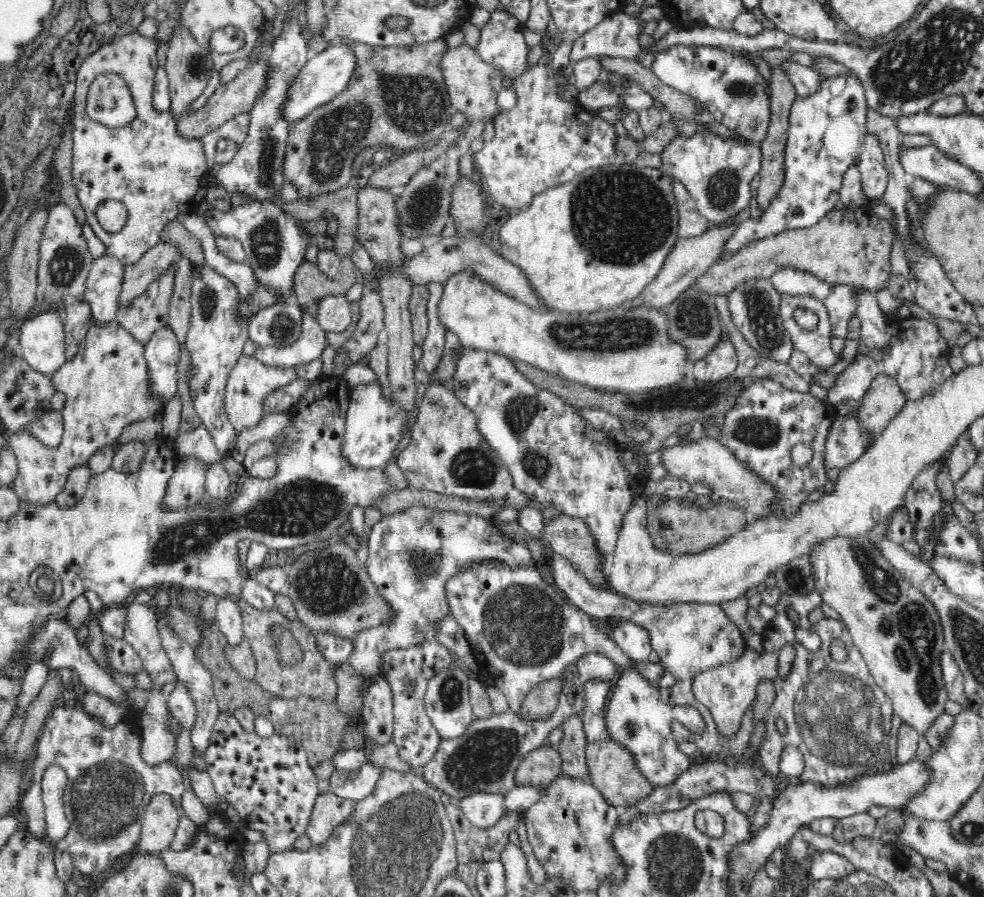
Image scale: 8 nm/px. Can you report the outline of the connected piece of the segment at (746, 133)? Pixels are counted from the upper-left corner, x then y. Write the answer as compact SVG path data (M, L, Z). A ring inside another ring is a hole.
M678 44L655 55L650 68L662 83L694 98L702 108L706 109L710 118L724 124L726 128L741 135L748 142L760 144L766 138L768 123L770 122L769 85L760 75L756 65L748 61L740 51L723 49L713 45Z

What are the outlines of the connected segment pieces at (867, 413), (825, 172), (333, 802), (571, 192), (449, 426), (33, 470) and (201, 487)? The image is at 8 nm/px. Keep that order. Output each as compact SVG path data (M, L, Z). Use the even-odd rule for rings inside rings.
M879 375L866 390L856 419L876 438L904 408L906 401L905 394L893 377Z
M852 72L827 77L815 91L811 96L797 96L794 104L790 107L789 127L783 149L783 183L780 185L779 191L770 201L760 220L751 223L751 228L735 231L729 242L722 248L722 252L736 253L744 245L778 234L782 230L808 228L820 222L838 204L844 173L849 170L851 164L857 162L862 143L870 135L866 129L869 106L862 81Z
M330 792L320 795L315 801L314 810L306 828L306 836L313 847L326 843L338 824L343 824L353 812L356 802L342 799Z
M640 162L590 168L569 183L537 194L527 207L512 213L498 232L500 254L522 269L545 310L583 315L614 309L640 296L679 238L671 182L670 175Z
M428 382L426 394L422 396L418 404L418 414L416 414L416 421L411 432L412 438L408 446L396 458L396 464L404 473L409 488L480 502L500 500L512 490L513 479L498 460L498 455L494 454L494 450L490 449L490 445L477 429L476 415L461 400L458 400L456 393L448 390L442 382Z
M90 320L90 329L87 336L79 346L78 352L67 360L57 372L51 376L54 389L64 393L64 406L61 411L64 421L64 434L58 446L41 446L37 437L24 429L11 432L7 437L7 446L16 455L19 466L14 488L22 501L30 501L41 505L55 501L59 492L62 492L70 470L78 465L86 465L89 458L101 450L104 445L109 445L116 440L126 426L139 420L150 417L159 417L164 411L166 402L155 400L149 392L150 375L147 370L145 345L134 340L130 333L123 331L117 321L109 323L108 327L96 327L94 320Z
M196 456L179 458L166 491L168 508L176 510L199 503L205 492L206 471L205 464Z

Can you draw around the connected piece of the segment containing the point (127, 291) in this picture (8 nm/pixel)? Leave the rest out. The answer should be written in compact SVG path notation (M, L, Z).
M160 241L136 262L123 265L124 276L118 300L120 308L128 307L132 300L146 292L147 286L165 273L170 265L176 264L180 258L181 252L173 244Z

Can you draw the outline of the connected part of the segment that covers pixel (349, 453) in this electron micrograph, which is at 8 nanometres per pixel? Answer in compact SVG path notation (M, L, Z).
M379 382L356 386L351 389L351 395L352 404L349 405L346 414L342 453L354 467L382 471L393 458L393 452L403 438L404 424L408 416L405 416L401 404L395 397L384 397Z

